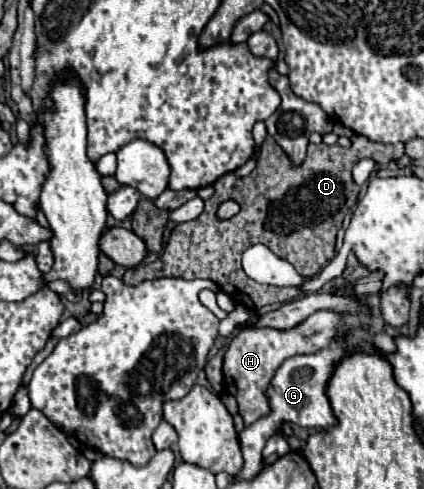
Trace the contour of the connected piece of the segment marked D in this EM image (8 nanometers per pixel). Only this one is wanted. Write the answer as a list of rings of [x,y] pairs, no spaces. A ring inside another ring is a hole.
[[[267,136],[263,150],[257,160],[257,168],[245,176],[237,178],[233,172],[221,176],[213,184],[215,194],[205,202],[205,210],[199,218],[191,222],[177,224],[167,240],[163,254],[151,262],[129,268],[123,274],[125,284],[139,284],[141,280],[153,280],[157,276],[181,276],[185,280],[209,278],[221,290],[225,290],[231,300],[243,304],[251,310],[261,310],[273,304],[285,304],[301,296],[297,288],[279,288],[269,284],[259,284],[251,280],[241,268],[241,254],[253,244],[267,244],[277,256],[289,260],[303,278],[315,276],[325,262],[335,256],[335,236],[349,214],[351,206],[357,202],[359,186],[351,180],[351,168],[355,162],[373,156],[397,156],[405,154],[405,144],[379,144],[365,136],[353,136],[351,148],[341,148],[339,144],[309,144],[307,160],[301,166],[293,166],[279,144]],[[277,170],[283,180],[279,186],[265,186],[265,176]],[[237,200],[241,212],[231,220],[217,220],[215,212],[221,202]]]

